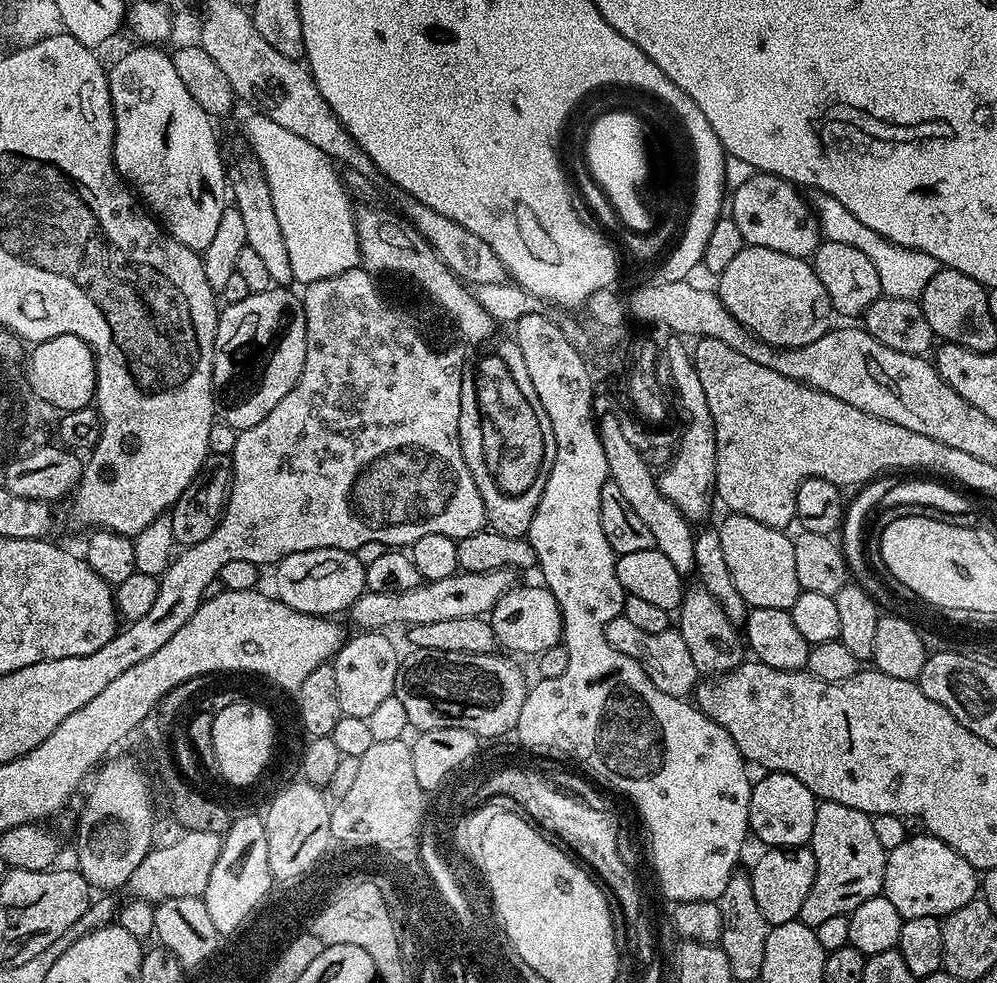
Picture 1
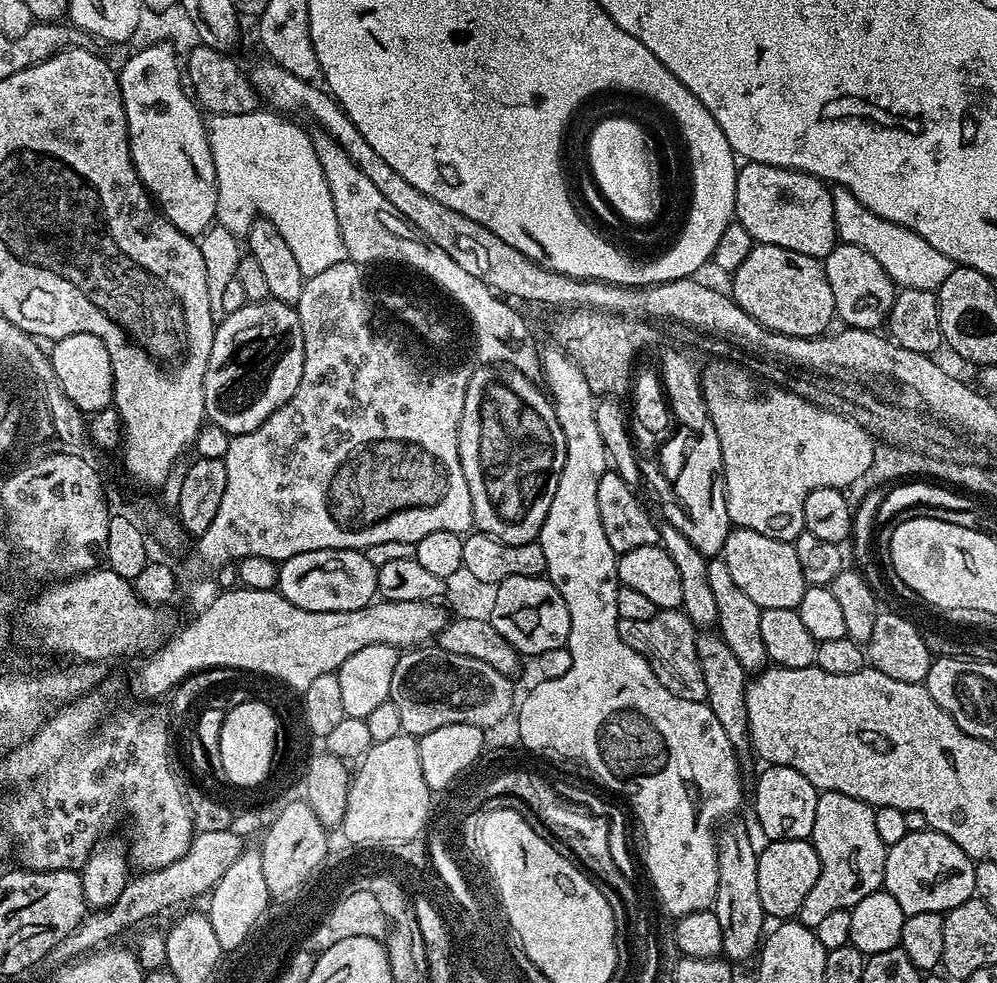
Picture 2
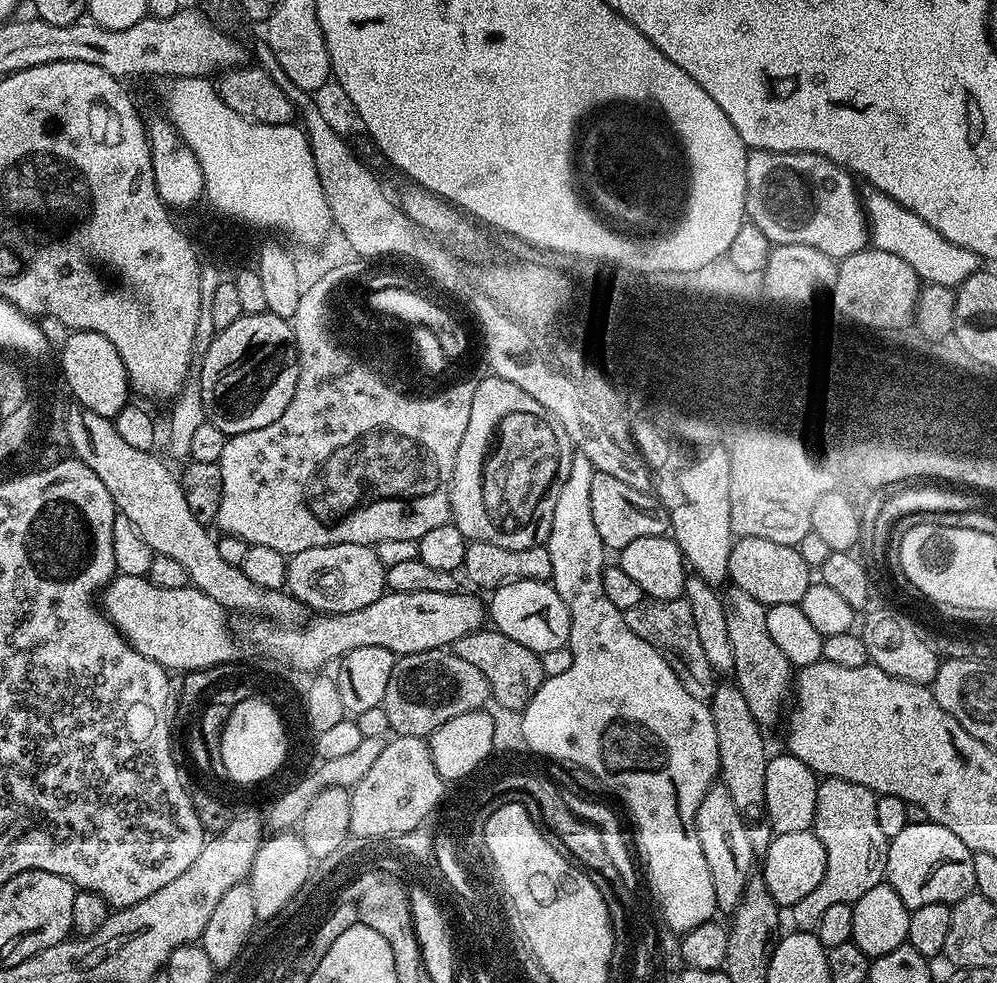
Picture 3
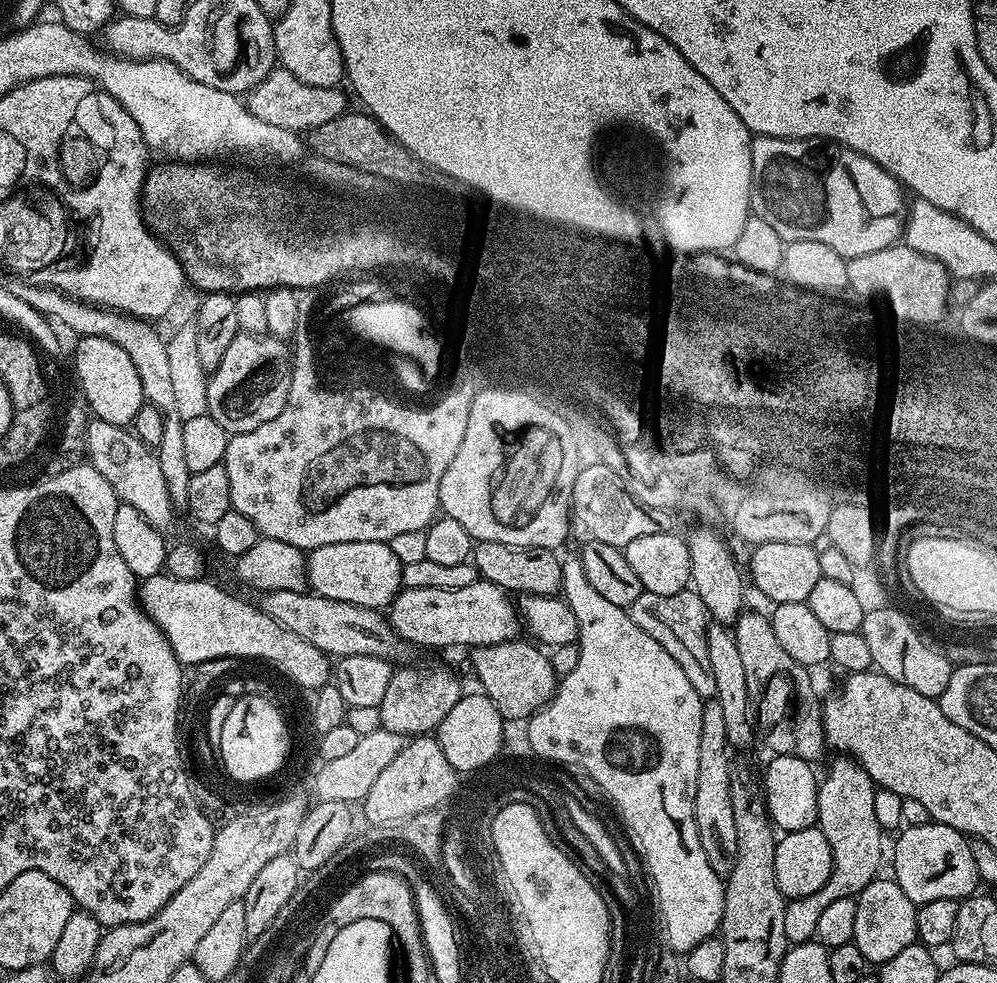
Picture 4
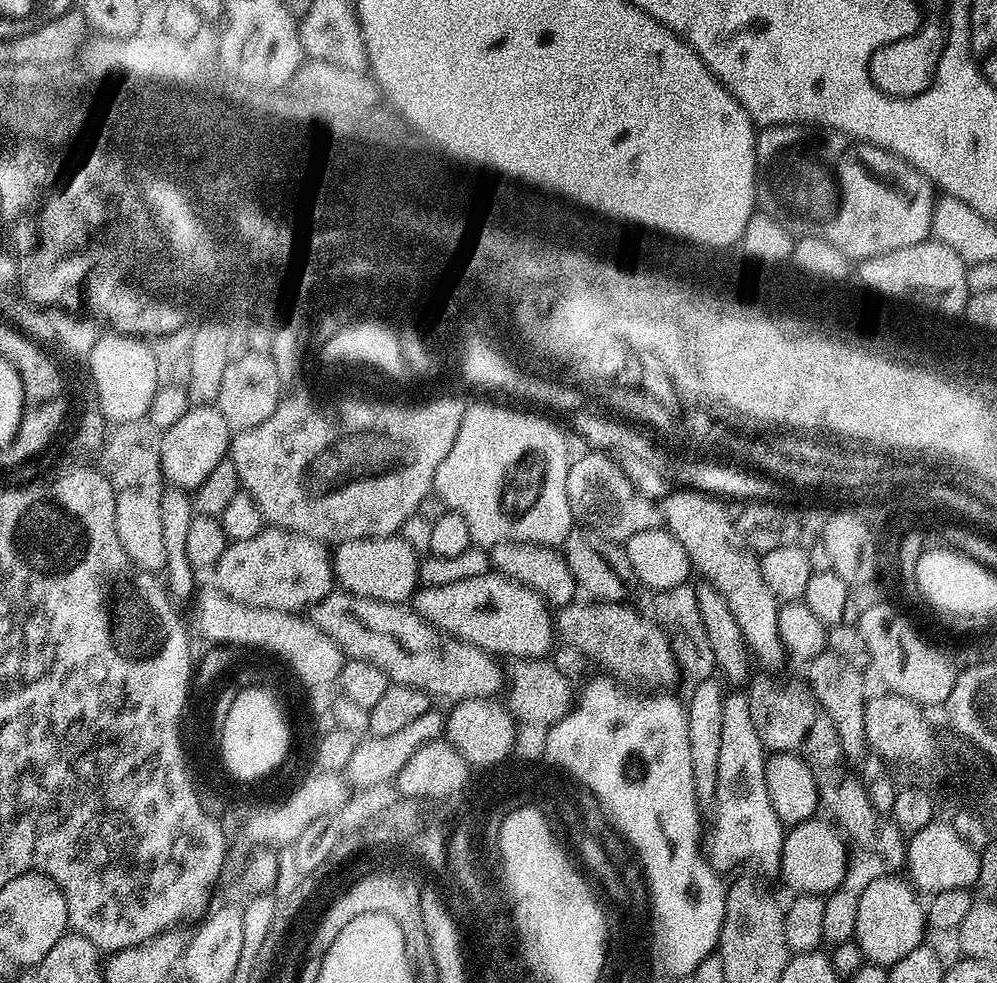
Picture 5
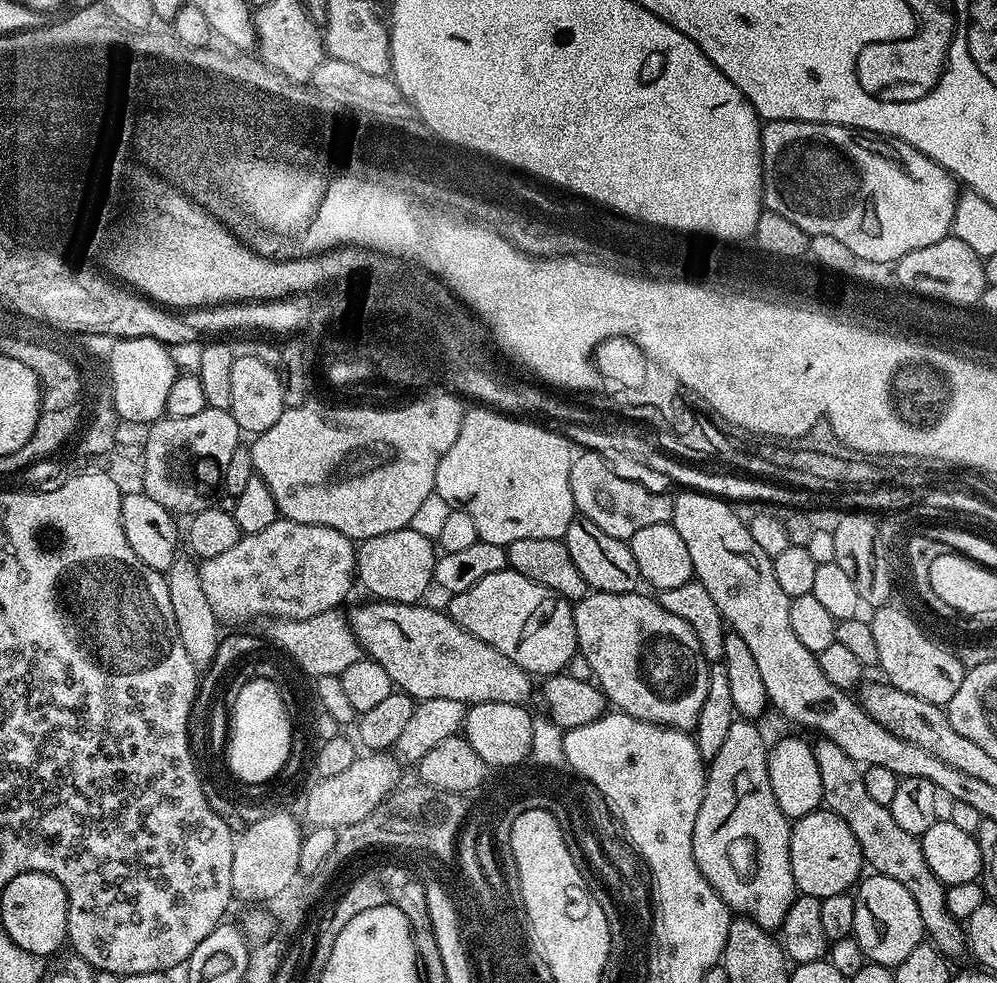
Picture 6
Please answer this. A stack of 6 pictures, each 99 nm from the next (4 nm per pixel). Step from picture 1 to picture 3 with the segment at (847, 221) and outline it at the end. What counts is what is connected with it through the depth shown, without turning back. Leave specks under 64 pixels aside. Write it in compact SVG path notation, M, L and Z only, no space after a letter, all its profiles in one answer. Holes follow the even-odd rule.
M869 187L867 191L868 193L866 191L863 193L862 203L868 217L871 247L881 248L902 258L902 262L909 264L925 285L937 284L957 289L962 282L966 282L966 278L970 278L970 274L981 271L980 257L942 238L942 234L938 234L934 226L922 222L918 214L914 214L909 208L903 208L877 188Z

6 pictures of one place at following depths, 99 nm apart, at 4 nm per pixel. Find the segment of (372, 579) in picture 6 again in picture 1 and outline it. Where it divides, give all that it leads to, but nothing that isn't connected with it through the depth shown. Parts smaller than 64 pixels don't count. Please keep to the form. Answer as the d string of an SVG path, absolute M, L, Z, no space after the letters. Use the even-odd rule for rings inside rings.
M319 548L290 554L275 565L278 578L278 599L286 606L311 616L335 617L335 612L347 613L359 596L363 596L364 569L355 551L347 548Z

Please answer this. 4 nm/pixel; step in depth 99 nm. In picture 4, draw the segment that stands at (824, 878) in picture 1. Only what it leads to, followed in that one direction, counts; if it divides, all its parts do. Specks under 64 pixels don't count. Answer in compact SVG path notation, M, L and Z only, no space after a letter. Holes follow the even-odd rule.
M840 754L835 757L837 760L828 768L828 773L823 773L822 779L818 784L818 810L816 819L822 834L826 834L826 842L830 842L830 854L832 855L832 869L830 878L822 890L814 894L806 894L797 900L788 900L784 905L784 924L786 929L786 938L789 945L809 943L816 935L818 926L818 917L821 916L822 910L830 906L830 902L835 902L837 898L857 897L860 891L868 885L871 880L877 879L880 868L880 859L885 859L886 848L884 852L885 833L878 826L874 818L874 794L877 787L875 782L866 774L866 770L855 758L849 758L847 755Z

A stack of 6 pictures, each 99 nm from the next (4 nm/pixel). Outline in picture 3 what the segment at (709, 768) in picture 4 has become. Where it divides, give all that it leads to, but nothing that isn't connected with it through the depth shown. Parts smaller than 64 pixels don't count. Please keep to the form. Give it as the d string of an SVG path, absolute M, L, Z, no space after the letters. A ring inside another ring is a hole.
M723 782L713 784L702 798L702 806L698 806L696 815L696 829L698 842L702 842L702 854L706 854L706 866L710 866L710 882L714 882L716 907L721 913L731 914L742 902L742 894L749 880L753 879L752 863L755 860L757 863L758 854L754 846L750 846L746 826L730 798L730 790L726 790Z

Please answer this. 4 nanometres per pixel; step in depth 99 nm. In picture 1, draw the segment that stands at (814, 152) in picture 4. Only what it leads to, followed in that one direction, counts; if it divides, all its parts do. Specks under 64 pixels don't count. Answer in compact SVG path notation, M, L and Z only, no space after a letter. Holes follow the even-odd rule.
M754 174L746 182L742 182L742 186L735 188L730 196L730 217L737 223L745 245L762 246L791 256L811 257L822 243L822 233L820 223L816 221L816 213L812 211L809 201L803 200L800 195L802 192L797 185L767 174Z

